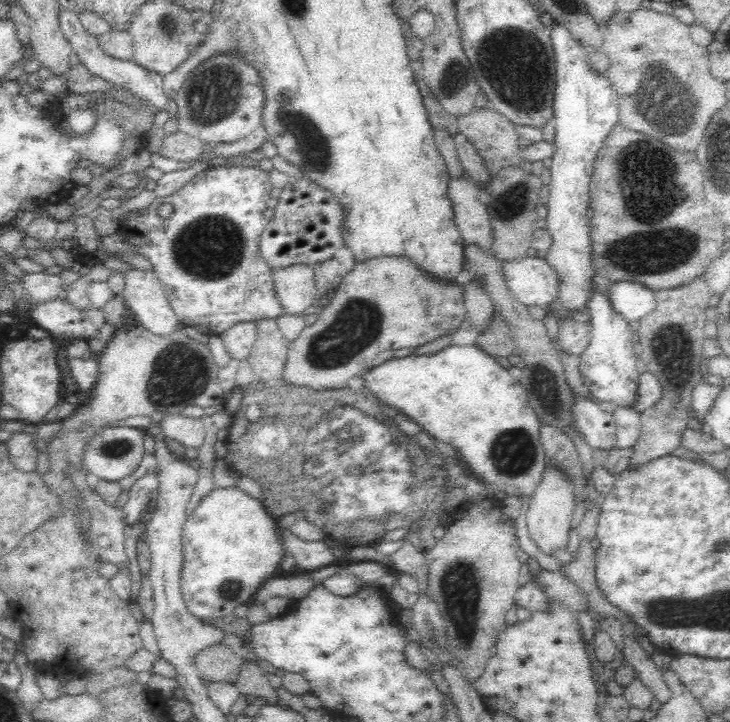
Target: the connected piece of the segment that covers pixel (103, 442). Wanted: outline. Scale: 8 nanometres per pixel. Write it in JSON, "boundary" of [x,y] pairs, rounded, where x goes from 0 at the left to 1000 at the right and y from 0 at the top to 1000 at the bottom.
{"boundary":[[[159,589],[156,593],[140,596],[115,623],[115,647],[127,665],[160,668],[181,658],[193,643],[199,629],[197,601],[192,593],[175,593]]]}

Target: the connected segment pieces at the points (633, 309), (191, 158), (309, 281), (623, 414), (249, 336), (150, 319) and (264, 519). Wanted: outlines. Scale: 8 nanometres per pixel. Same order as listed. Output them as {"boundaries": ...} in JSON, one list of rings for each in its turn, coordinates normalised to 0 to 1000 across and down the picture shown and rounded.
{"boundaries":[[[[851,388],[836,392],[832,409],[838,427],[859,445],[877,443],[900,425],[897,403],[875,391]]],[[[241,180],[230,188],[225,188],[218,213],[225,219],[236,219],[247,224],[249,229],[255,229],[258,224],[266,224],[274,216],[277,211],[278,197],[271,193]]],[[[400,367],[373,374],[378,410],[390,435],[421,432],[430,421],[433,386],[422,367]]],[[[841,562],[840,578],[844,586],[842,619],[867,620],[877,607],[879,594],[878,572],[866,564]]],[[[352,445],[326,446],[300,464],[316,496],[334,499],[348,479],[352,467]]],[[[175,374],[170,391],[168,411],[188,446],[214,465],[237,464],[248,449],[212,378]]],[[[326,675],[296,676],[273,694],[255,719],[248,740],[251,781],[245,813],[260,850],[277,861],[289,864],[292,859],[318,852],[325,839],[342,835],[352,817],[381,796],[392,765],[379,735],[381,713],[367,712],[370,706],[362,704],[363,698],[342,690]]]]}

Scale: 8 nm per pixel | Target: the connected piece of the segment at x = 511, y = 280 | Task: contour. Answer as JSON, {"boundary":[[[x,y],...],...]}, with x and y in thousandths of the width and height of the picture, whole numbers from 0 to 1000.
{"boundary":[[[733,355],[690,361],[688,374],[697,403],[718,424],[747,427],[763,414],[768,391],[748,359]]]}

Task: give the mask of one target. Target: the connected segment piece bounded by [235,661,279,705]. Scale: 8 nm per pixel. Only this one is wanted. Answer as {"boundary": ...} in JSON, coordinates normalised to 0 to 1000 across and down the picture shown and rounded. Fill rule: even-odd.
{"boundary":[[[333,916],[322,949],[333,963],[355,964],[366,975],[381,975],[382,967],[367,943],[367,932],[351,916]]]}

